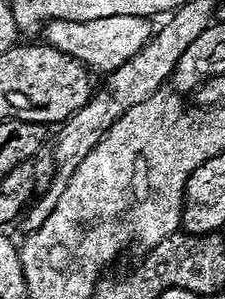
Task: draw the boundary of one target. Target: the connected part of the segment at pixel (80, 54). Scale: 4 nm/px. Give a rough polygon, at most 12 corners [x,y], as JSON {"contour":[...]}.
{"contour":[[148,16],[45,23],[47,45],[109,74],[156,31]]}

